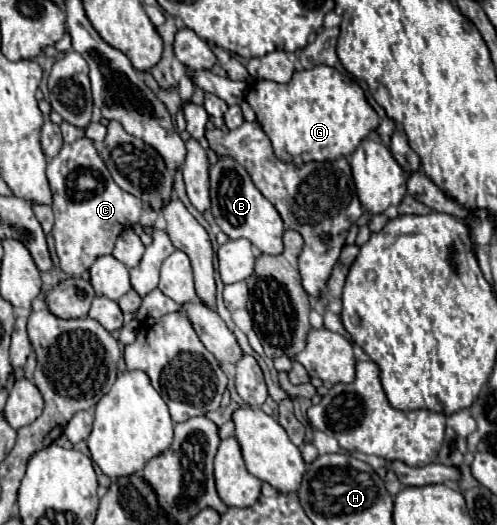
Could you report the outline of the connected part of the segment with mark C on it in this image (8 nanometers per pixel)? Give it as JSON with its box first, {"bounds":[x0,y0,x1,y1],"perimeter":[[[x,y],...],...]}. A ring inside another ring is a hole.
{"bounds":[47,138,159,276],"perimeter":[[[79,138],[73,144],[65,144],[61,154],[49,160],[47,178],[53,192],[53,238],[55,250],[59,256],[59,266],[63,272],[71,276],[85,274],[97,256],[105,256],[113,252],[113,244],[117,236],[135,224],[143,228],[151,228],[157,220],[159,212],[151,206],[145,206],[137,196],[121,190],[107,166],[103,164],[93,140]]]}

